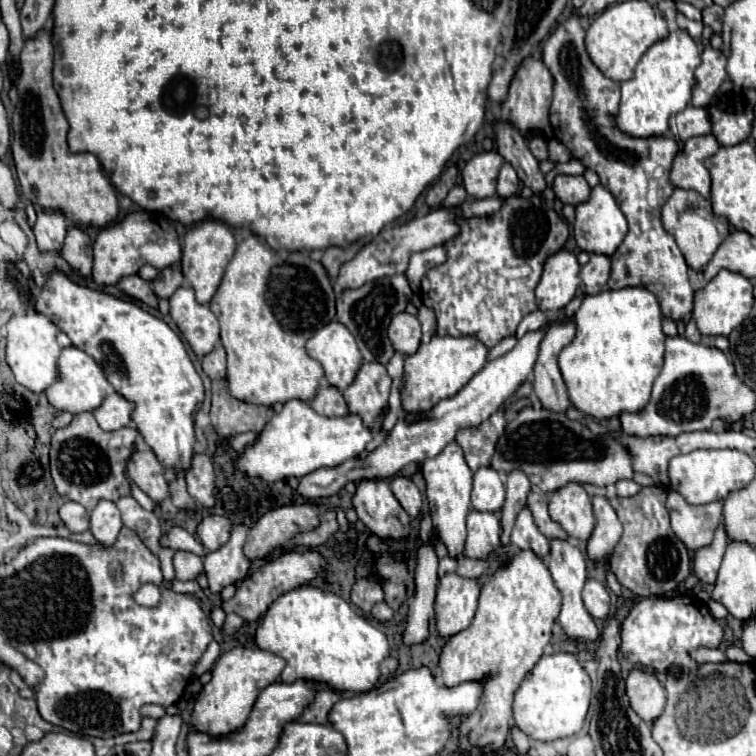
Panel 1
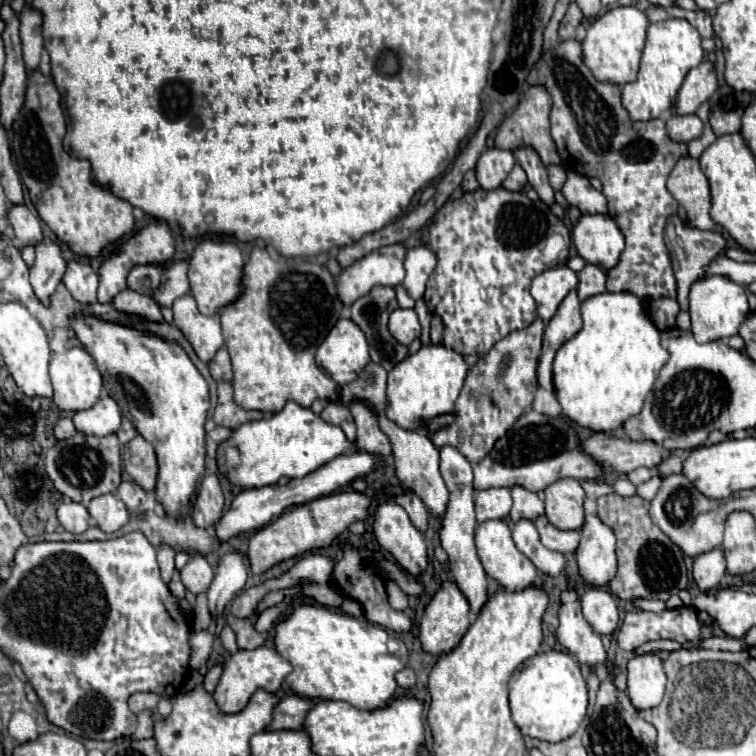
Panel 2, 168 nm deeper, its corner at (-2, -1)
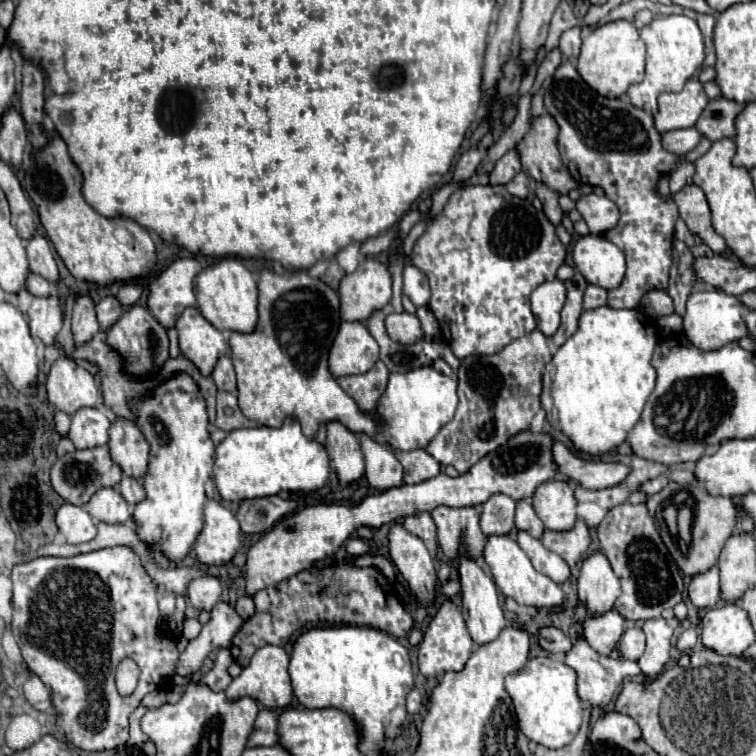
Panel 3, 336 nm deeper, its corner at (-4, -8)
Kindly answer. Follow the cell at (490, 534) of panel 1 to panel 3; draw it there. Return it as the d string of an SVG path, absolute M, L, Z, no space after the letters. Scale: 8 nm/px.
M492 535L486 539L484 547L484 561L490 567L490 573L498 585L498 589L504 593L504 597L512 597L520 605L534 605L534 607L560 607L564 601L562 589L546 575L538 573L528 555L518 547L518 543L508 535Z

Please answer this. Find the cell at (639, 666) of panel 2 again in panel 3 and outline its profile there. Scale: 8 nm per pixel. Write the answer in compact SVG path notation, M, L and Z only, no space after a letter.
M650 619L644 621L642 631L646 633L646 651L638 659L638 665L644 673L644 685L650 685L656 675L664 671L664 663L670 659L670 637L674 633L674 627L678 627L676 619Z

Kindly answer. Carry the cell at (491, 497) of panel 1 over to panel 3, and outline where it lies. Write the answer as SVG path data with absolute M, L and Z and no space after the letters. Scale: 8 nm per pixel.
M496 493L484 505L480 513L482 533L488 535L506 535L514 527L514 507L516 501L508 495Z

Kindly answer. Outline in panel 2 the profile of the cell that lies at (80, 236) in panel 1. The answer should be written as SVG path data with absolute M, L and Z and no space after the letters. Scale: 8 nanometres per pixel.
M72 260L66 268L62 280L72 294L74 300L80 304L94 304L96 302L96 288L98 288L98 274L90 268L90 264Z

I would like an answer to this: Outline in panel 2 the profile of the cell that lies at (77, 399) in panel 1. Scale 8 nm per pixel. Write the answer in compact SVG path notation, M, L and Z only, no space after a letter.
M70 348L50 358L50 380L54 386L54 404L66 412L78 412L92 408L102 392L102 376L94 364L94 358L84 348Z

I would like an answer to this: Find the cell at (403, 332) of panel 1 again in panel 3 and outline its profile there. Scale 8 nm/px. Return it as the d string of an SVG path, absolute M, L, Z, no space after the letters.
M390 313L386 317L386 331L388 335L402 345L412 345L416 341L420 341L422 337L422 329L420 329L420 321L416 315L410 313Z

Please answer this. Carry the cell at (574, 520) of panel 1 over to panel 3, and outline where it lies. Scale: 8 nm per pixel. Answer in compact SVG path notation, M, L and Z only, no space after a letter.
M542 483L534 495L534 507L552 531L570 531L576 523L576 497L568 483Z

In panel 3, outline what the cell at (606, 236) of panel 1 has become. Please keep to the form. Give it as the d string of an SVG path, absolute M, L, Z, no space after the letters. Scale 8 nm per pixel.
M602 235L580 237L572 249L572 259L588 283L604 289L618 287L626 271L624 253Z

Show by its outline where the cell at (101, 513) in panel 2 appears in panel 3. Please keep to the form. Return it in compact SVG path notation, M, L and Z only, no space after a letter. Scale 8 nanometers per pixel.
M116 489L96 491L96 495L86 505L86 511L108 525L122 525L130 517L130 507L124 503L124 497Z

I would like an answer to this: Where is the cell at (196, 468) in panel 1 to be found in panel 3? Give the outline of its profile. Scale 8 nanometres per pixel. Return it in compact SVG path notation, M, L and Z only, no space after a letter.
M214 499L204 507L204 529L196 537L194 551L206 565L220 565L234 557L240 547L238 519Z

